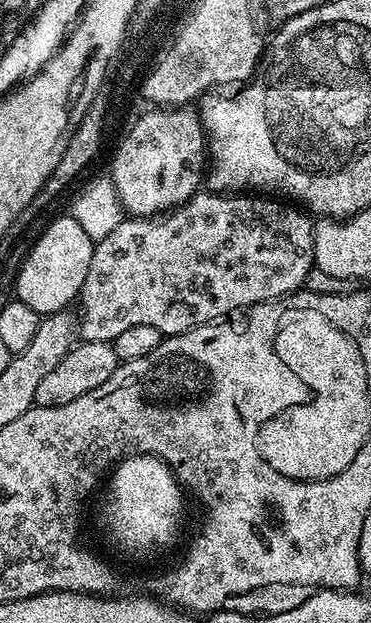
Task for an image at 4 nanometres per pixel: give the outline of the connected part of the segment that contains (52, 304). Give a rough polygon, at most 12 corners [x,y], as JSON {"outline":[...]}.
{"outline":[[61,215],[16,272],[16,298],[64,311],[91,269],[94,240]]}

